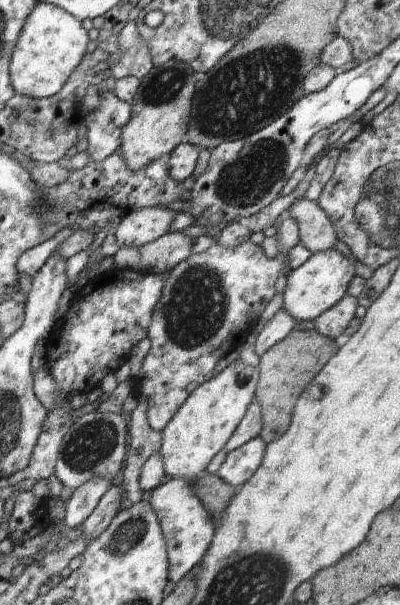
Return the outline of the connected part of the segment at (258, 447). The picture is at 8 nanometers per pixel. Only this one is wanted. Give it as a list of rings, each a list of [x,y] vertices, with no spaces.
[[[260,436],[253,438],[243,446],[228,452],[216,474],[231,486],[242,485],[261,466],[261,461],[265,456],[265,447],[266,443]]]

